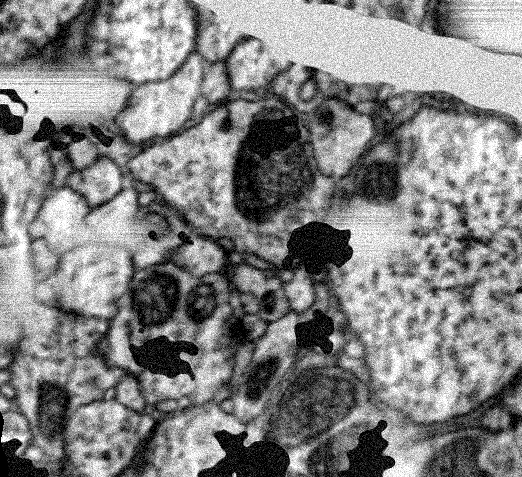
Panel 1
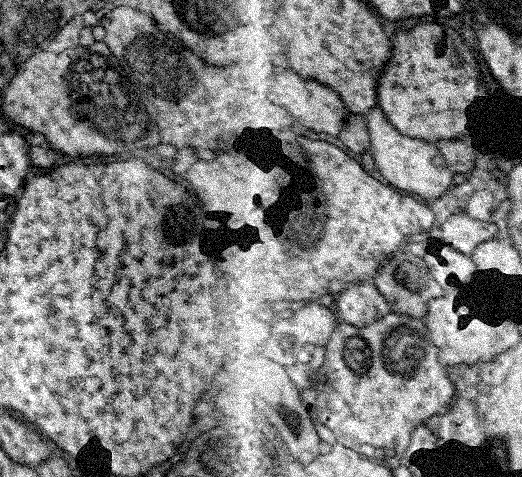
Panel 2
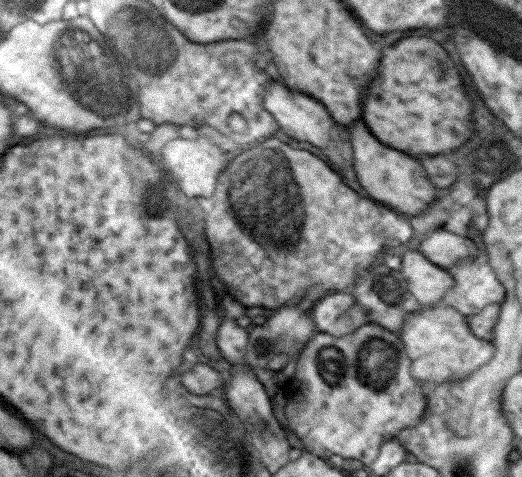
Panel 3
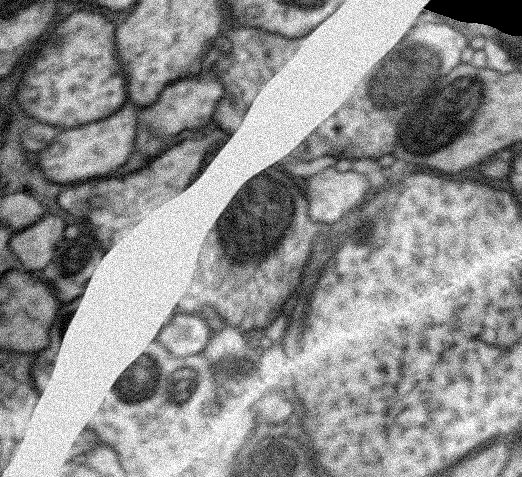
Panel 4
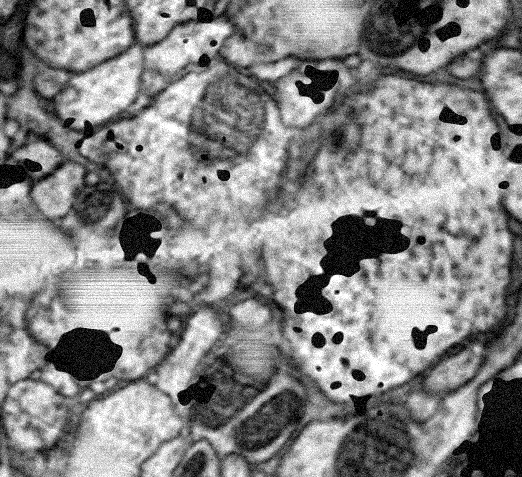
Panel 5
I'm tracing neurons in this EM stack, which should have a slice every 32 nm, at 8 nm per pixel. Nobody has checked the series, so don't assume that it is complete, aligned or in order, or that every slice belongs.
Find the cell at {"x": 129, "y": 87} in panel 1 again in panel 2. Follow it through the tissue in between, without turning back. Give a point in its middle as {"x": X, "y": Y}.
{"x": 460, "y": 159}

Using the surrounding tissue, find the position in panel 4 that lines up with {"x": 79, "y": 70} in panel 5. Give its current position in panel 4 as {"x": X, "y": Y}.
{"x": 67, "y": 127}

